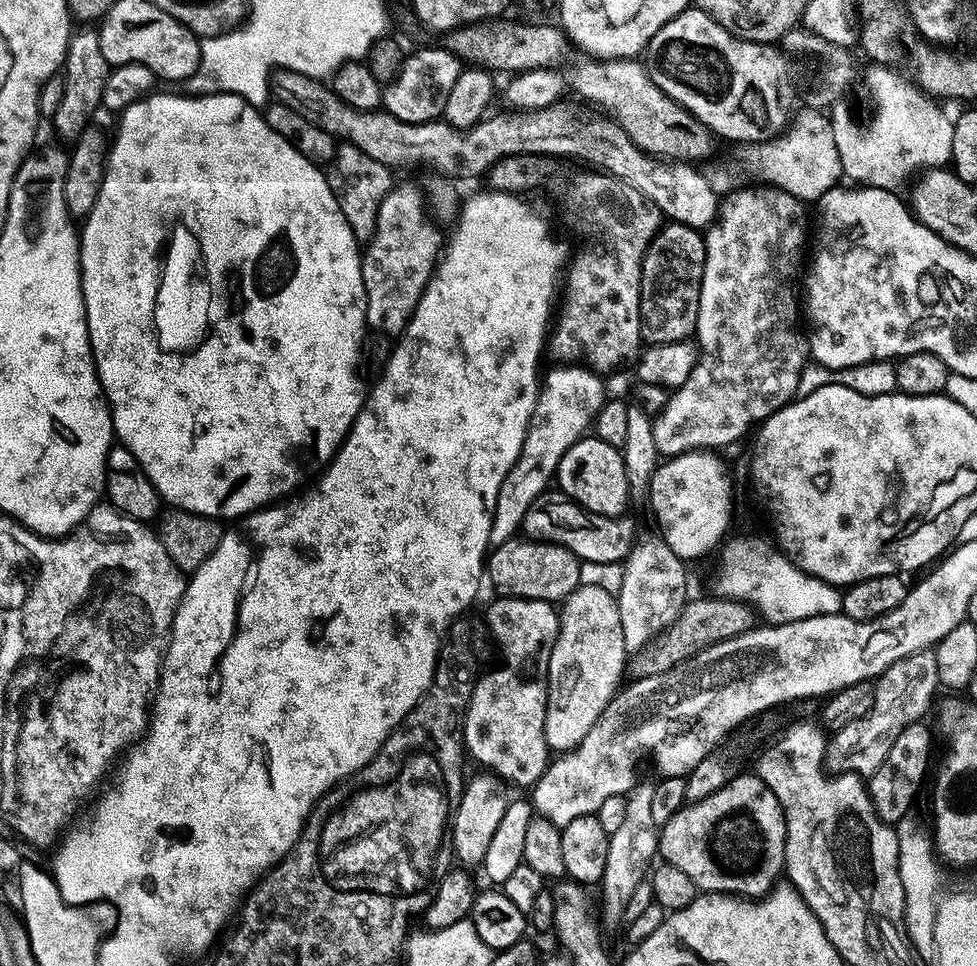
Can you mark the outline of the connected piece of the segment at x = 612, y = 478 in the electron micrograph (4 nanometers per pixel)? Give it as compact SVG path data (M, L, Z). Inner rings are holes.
M594 434L585 435L584 439L574 442L566 454L562 454L554 480L559 491L594 514L621 515L630 499L623 451L614 446L606 446L606 442Z

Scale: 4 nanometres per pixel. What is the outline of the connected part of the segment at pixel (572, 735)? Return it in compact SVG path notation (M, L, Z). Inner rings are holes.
M581 584L579 588L575 588L568 595L567 600L563 601L559 613L560 633L554 642L554 650L550 650L550 666L548 667L548 713L546 714L546 722L544 723L544 737L546 738L549 749L553 753L563 754L571 751L572 748L576 748L586 738L586 734L590 734L590 728L594 726L594 722L598 722L602 710L606 710L606 706L616 697L617 692L620 691L622 681L625 679L623 676L626 653L624 651L624 639L622 638L622 618L616 605L616 596L613 593L607 592L602 586L598 586L597 584Z

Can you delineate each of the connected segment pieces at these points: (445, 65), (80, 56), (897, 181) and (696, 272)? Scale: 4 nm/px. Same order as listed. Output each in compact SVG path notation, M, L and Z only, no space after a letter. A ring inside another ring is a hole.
M447 47L418 49L413 56L411 54L405 59L396 80L384 88L383 111L411 124L441 119L450 90L458 81L461 71L460 57L448 51Z
M92 26L77 27L68 39L68 53L62 69L64 77L62 103L50 117L50 124L53 124L62 135L75 138L93 123L92 115L101 107L103 87L106 86L109 71L110 66L106 62L106 57L102 55L99 31Z
M872 64L868 68L867 72L865 69L862 82L868 86L868 94L876 110L870 120L866 123L856 119L848 108L847 101L844 100L835 101L832 112L830 111L843 175L847 179L852 179L849 181L863 187L894 190L918 169L921 171L926 167L945 167L952 158L953 124L946 118L941 105L931 97L925 96L915 84L899 71L882 64Z
M668 222L656 233L642 258L640 275L640 339L645 345L687 340L695 333L706 246L697 229Z

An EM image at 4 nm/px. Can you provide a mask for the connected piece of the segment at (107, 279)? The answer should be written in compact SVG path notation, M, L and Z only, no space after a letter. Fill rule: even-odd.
M158 92L135 100L129 108L125 108L123 112L119 113L120 125L116 128L116 137L113 135L110 140L102 186L98 190L98 202L94 202L94 210L90 210L90 214L83 221L84 232L82 228L79 233L80 285L84 291L88 337L92 347L92 357L96 363L96 373L100 379L100 390L108 402L108 407L112 409L112 430L115 439L126 450L130 450L130 454L134 454L134 458L138 458L142 470L150 478L150 482L154 482L161 501L182 512L211 516L224 522L232 519L235 521L237 518L249 516L251 512L295 493L301 487L299 484L312 471L315 473L317 470L323 469L328 461L336 455L336 451L348 436L352 423L356 421L356 415L364 408L366 383L364 384L363 378L360 377L362 345L366 335L366 290L362 282L362 266L360 265L362 248L356 243L354 230L350 230L350 226L346 222L346 214L342 214L342 210L338 206L338 198L334 198L334 194L330 190L327 175L317 165L311 164L302 154L298 154L298 150L294 150L294 146L290 146L290 142L286 142L286 138L282 138L282 134L274 134L274 130L270 130L270 126L264 120L264 112L257 105L246 102L241 96L235 96L229 92L216 92L212 96L203 94L175 96L172 92Z

